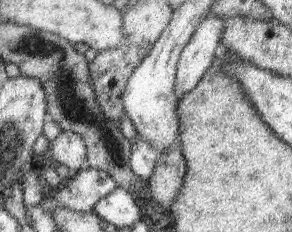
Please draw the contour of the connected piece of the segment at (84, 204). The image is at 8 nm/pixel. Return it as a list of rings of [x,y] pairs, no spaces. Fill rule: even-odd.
[[[81,168],[79,173],[73,173],[56,188],[51,197],[45,197],[39,206],[49,213],[53,213],[51,208],[55,207],[55,204],[63,204],[73,211],[91,212],[99,199],[107,197],[115,188],[117,182],[107,172]]]

